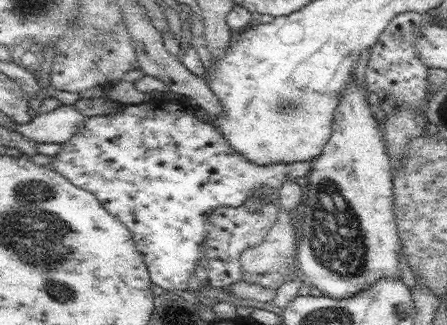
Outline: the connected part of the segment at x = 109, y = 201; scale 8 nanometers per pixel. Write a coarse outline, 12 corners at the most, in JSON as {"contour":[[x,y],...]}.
{"contour":[[157,97],[86,117],[49,165],[188,290],[207,220],[309,161],[256,165]]}

